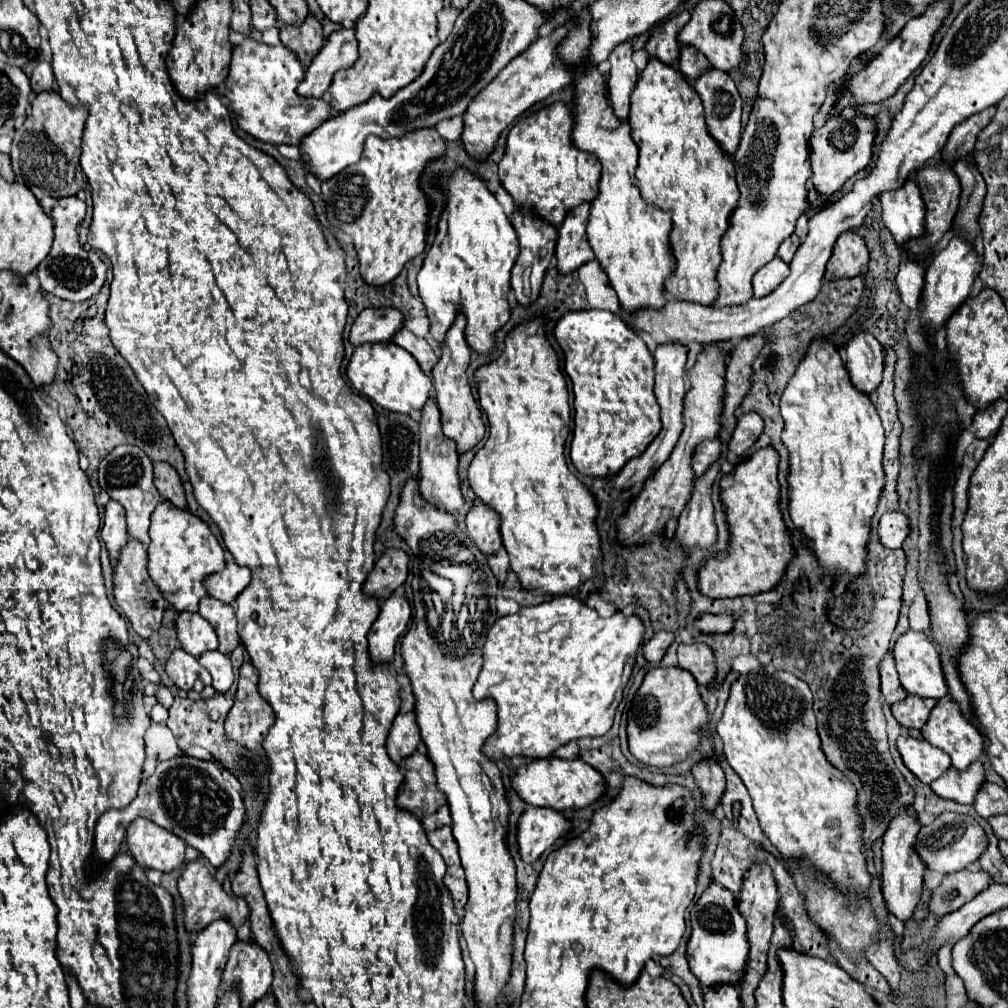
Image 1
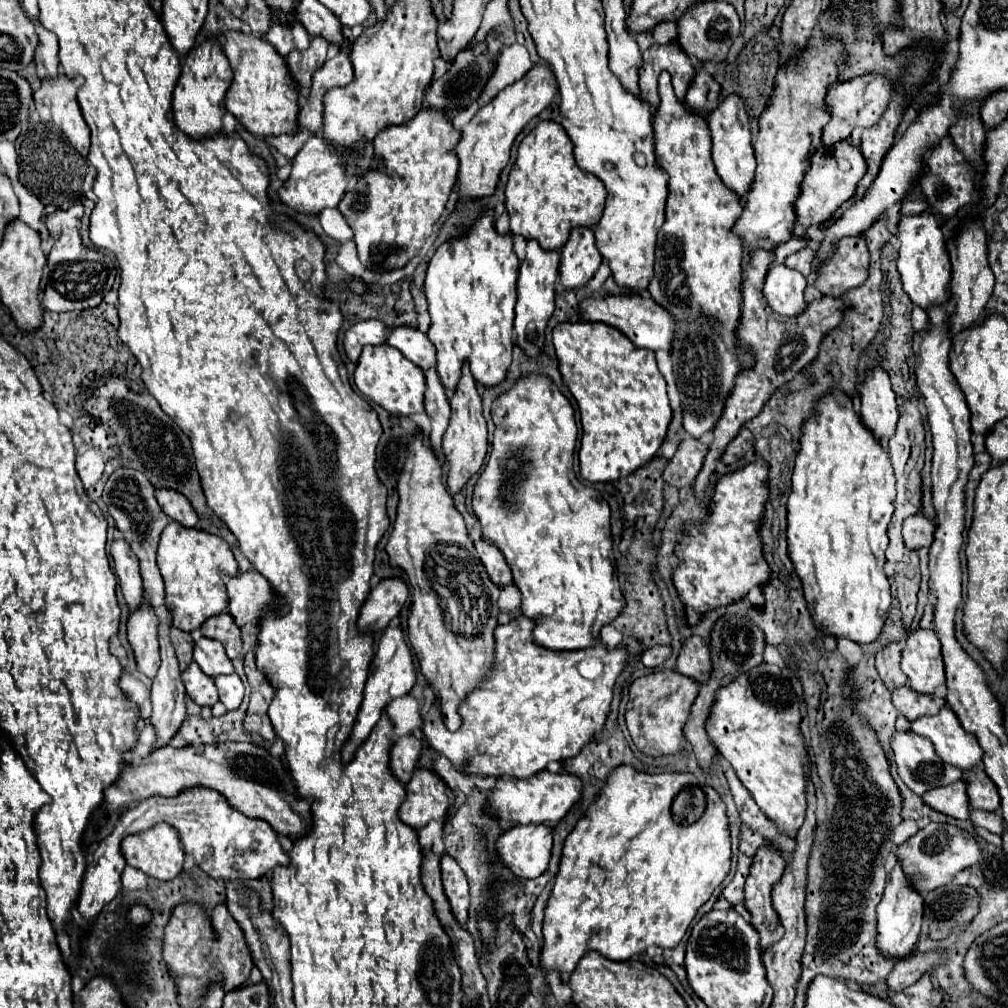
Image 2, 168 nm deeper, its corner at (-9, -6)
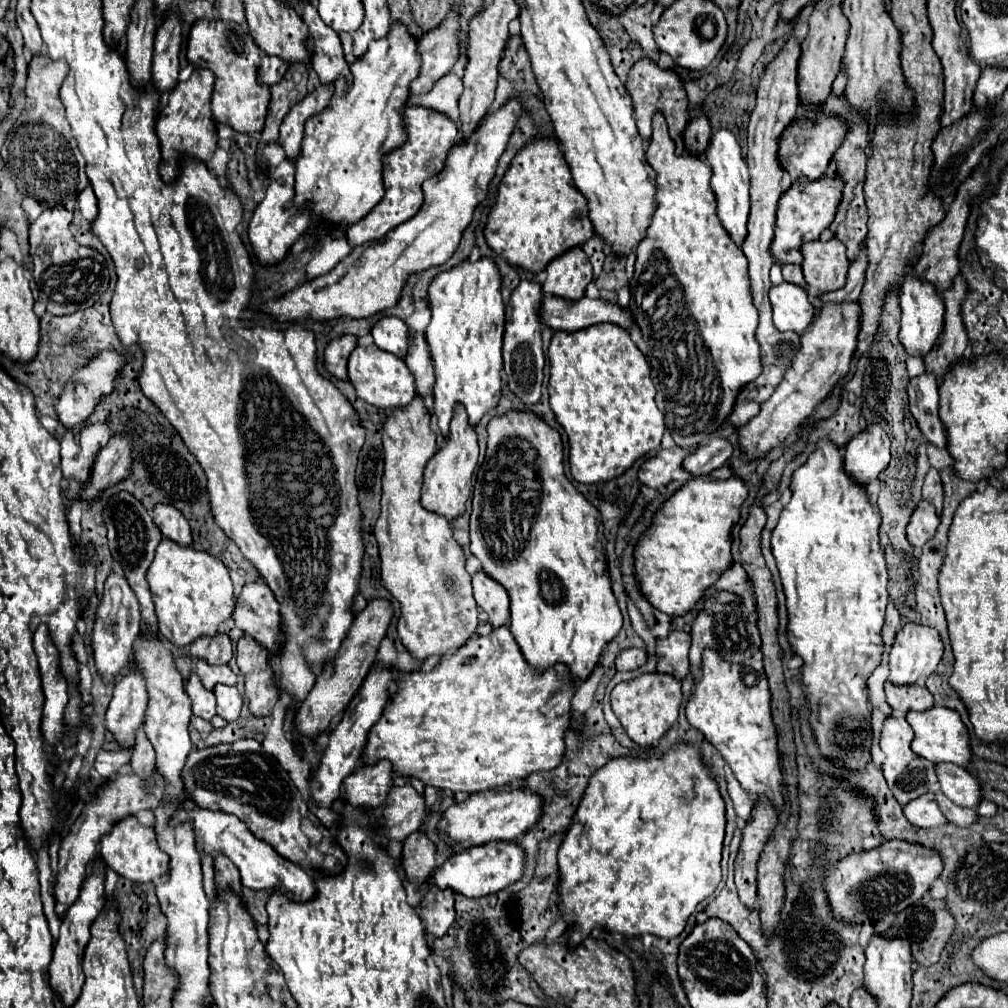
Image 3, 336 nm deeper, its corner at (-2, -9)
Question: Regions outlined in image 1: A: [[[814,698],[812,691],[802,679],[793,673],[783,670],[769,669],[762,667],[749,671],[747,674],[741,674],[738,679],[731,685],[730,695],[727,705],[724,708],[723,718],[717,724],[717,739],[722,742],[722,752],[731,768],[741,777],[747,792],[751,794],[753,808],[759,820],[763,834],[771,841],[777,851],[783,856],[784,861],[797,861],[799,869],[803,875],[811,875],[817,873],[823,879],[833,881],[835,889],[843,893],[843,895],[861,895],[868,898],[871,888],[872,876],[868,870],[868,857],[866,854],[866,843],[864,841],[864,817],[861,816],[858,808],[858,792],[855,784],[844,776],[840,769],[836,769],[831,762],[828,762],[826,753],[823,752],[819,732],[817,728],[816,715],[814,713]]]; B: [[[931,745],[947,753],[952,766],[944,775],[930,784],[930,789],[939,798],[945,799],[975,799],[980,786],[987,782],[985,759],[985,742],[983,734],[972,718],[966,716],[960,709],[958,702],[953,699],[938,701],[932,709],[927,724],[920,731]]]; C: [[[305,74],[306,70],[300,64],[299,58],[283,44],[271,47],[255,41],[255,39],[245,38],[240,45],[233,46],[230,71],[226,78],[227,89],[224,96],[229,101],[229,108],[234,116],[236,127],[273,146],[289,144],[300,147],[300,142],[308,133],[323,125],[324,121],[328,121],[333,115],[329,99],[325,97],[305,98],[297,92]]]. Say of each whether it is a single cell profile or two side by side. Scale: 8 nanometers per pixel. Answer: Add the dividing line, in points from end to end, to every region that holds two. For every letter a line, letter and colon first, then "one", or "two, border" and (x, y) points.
A: one
B: two, border (982, 759), (974, 760), (965, 769), (952, 766)
C: one

